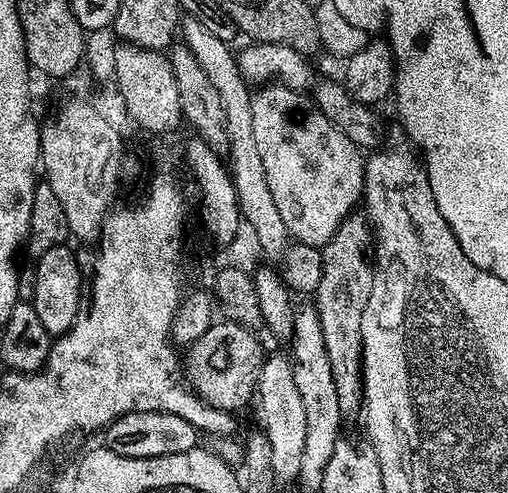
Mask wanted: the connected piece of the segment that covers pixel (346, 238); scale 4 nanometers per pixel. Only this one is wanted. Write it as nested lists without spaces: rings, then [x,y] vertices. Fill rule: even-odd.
[[[353,214],[346,217],[342,226],[322,248],[322,278],[314,293],[314,303],[318,310],[318,322],[322,322],[322,342],[326,342],[326,355],[330,358],[330,374],[334,376],[334,387],[338,390],[338,406],[341,413],[359,413],[364,406],[364,347],[362,346],[362,314],[370,294],[374,290],[373,261],[370,249],[374,244],[374,232],[363,215]]]

